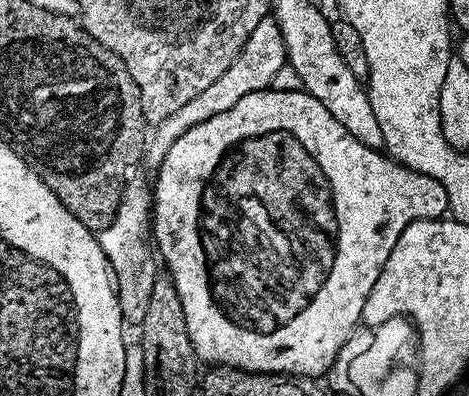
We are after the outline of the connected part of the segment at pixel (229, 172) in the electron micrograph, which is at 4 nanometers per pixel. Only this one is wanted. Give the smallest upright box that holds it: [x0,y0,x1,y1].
[153,87,449,378]

